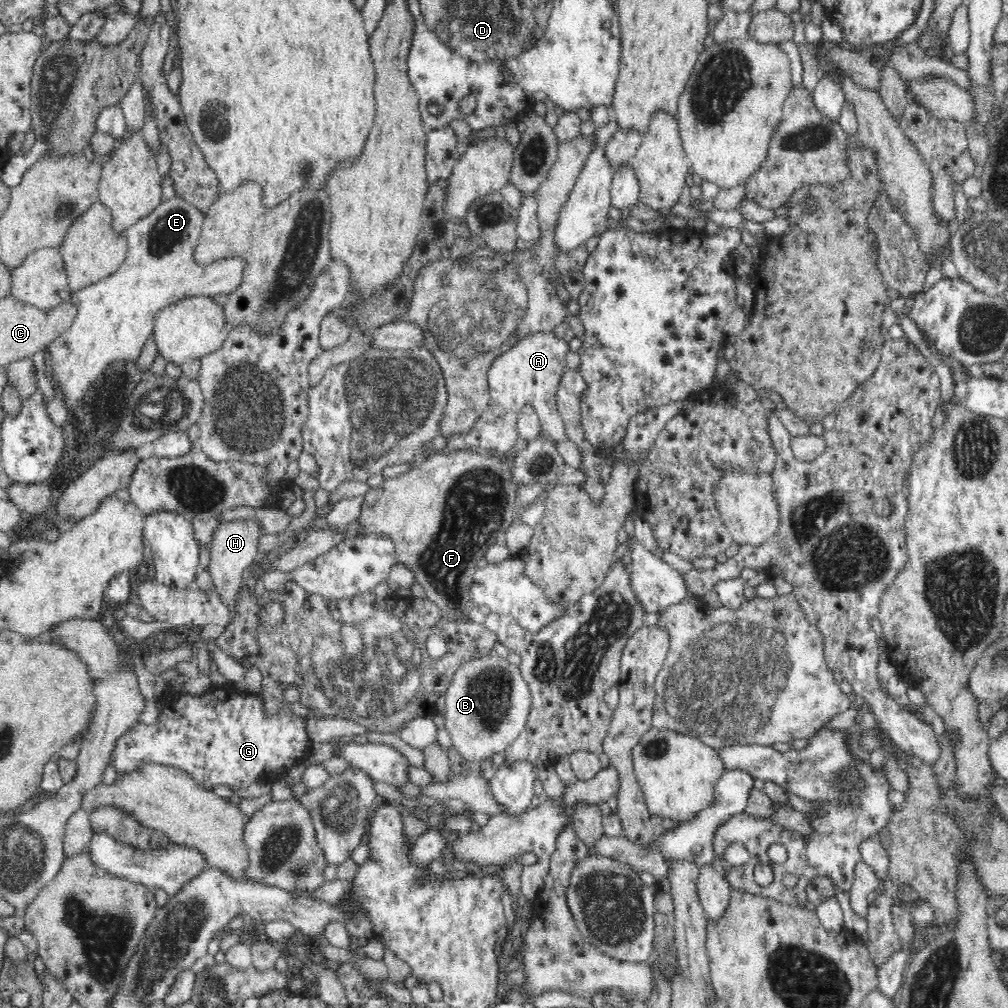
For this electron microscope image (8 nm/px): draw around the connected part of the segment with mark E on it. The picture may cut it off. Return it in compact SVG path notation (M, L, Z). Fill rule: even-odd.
M179 195L164 202L160 201L154 210L124 231L127 237L126 256L118 270L71 293L71 298L76 301L76 316L69 329L47 348L52 361L53 376L57 387L64 393L64 402L69 412L74 412L74 404L82 398L88 384L101 375L100 372L104 372L114 362L119 362L122 368L125 362L137 360L144 342L153 333L156 313L163 306L189 296L228 295L240 288L244 268L247 266L246 257L232 255L207 263L196 261L194 250L202 234L204 218L202 209Z

